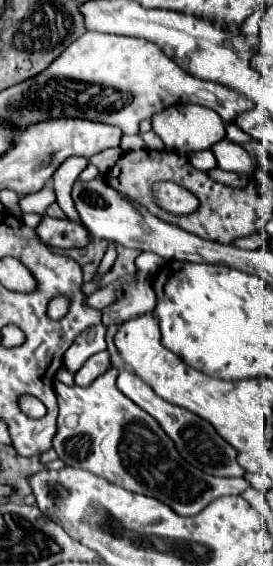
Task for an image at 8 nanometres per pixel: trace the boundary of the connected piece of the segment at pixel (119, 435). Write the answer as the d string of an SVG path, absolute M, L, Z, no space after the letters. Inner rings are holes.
M114 368L86 388L64 386L62 382L54 384L60 408L54 450L64 464L88 470L130 492L152 496L180 516L194 516L218 496L242 494L252 486L246 478L210 476L180 458L158 422L120 394L116 388L116 376L118 370Z

